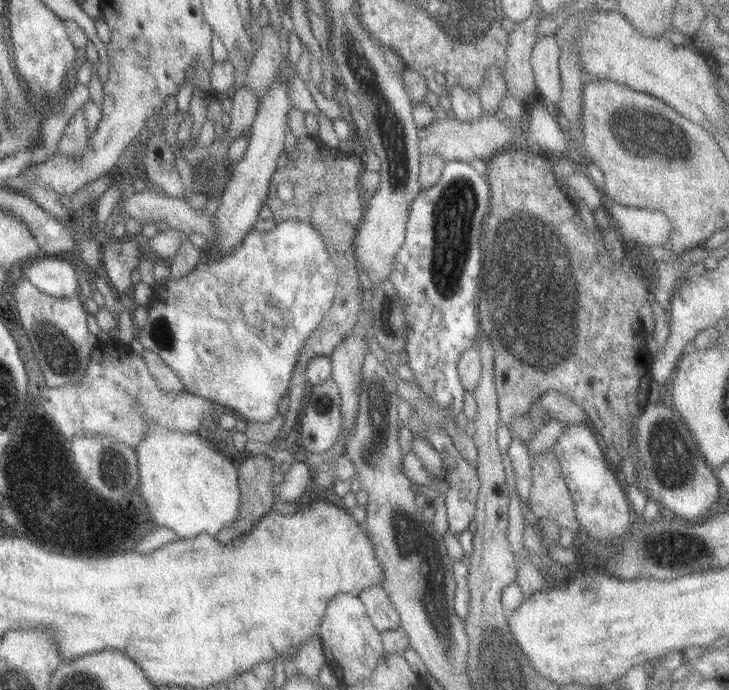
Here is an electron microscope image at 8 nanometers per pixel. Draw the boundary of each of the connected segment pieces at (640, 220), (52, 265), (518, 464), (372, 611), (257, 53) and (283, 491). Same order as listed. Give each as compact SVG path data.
M601 195L611 225L619 226L618 234L625 244L637 242L646 249L649 246L662 246L670 231L669 221L658 210L637 210L623 206Z
M42 255L23 265L22 272L22 278L52 298L67 299L79 294L74 266L63 259Z
M511 438L506 455L512 468L516 494L519 500L528 498L531 486L530 457L527 454L527 443L522 440Z
M368 586L360 590L357 596L364 606L365 614L377 632L391 630L398 626L397 611L380 586Z
M267 24L260 30L258 45L254 50L254 57L244 73L242 86L246 86L260 99L275 81L277 71L282 63L278 36Z
M292 461L287 472L283 473L283 480L274 487L274 492L281 502L292 504L294 500L305 492L305 488L310 484L312 467L301 461Z

